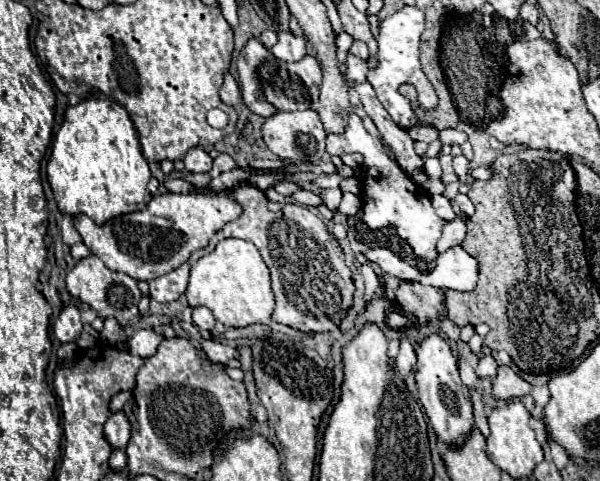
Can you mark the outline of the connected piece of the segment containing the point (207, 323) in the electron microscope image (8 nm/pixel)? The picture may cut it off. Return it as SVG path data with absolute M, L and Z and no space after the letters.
M195 308L193 310L193 324L199 328L199 330L213 330L215 328L215 318L211 314L209 308Z

